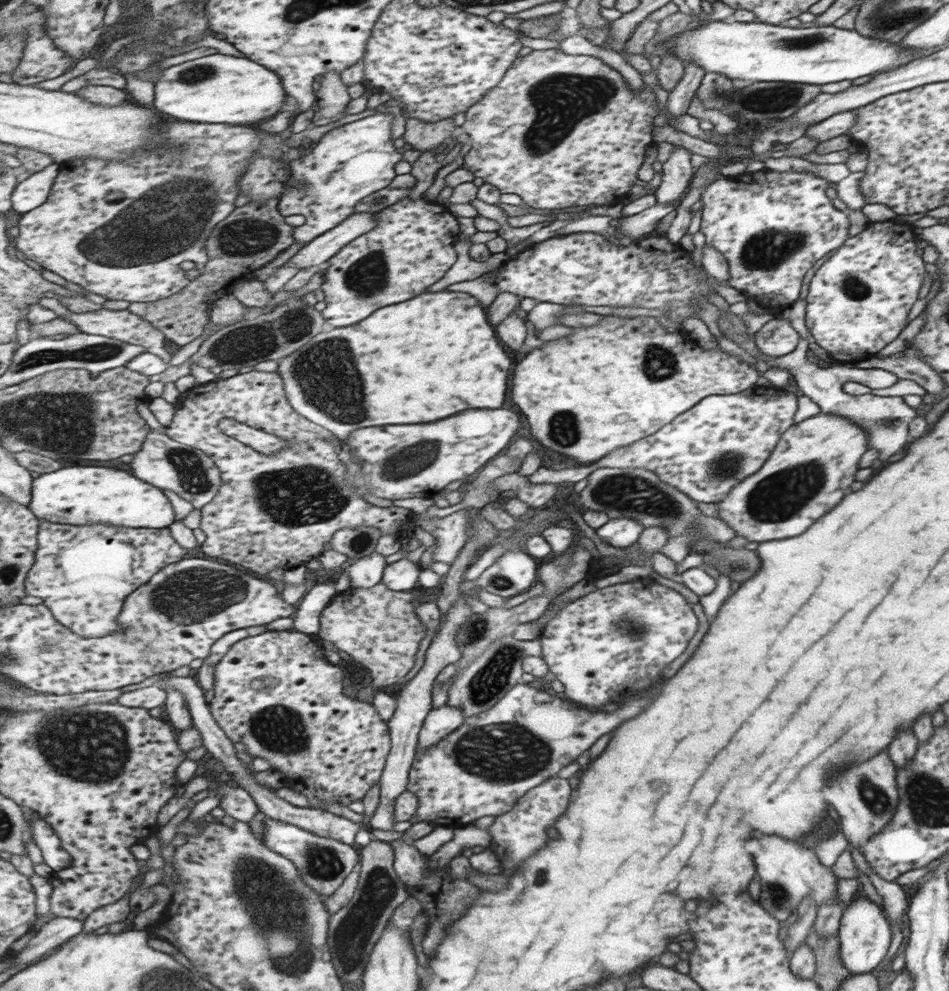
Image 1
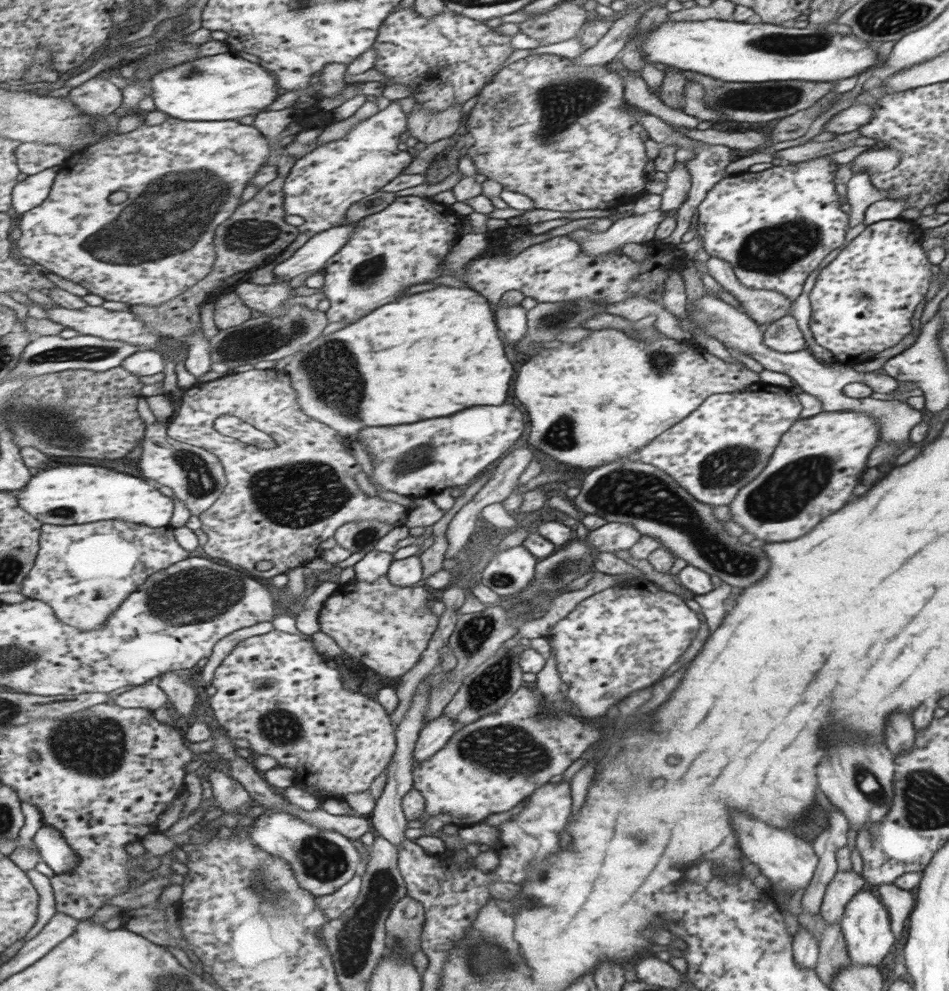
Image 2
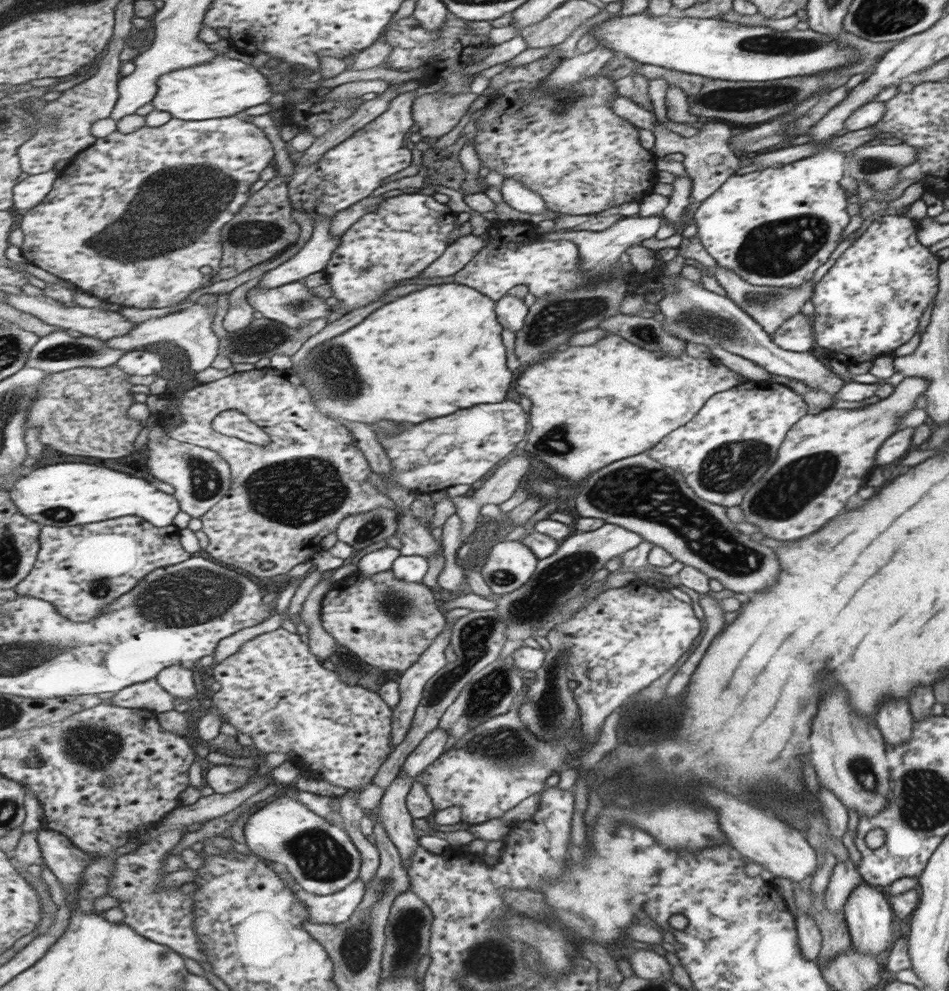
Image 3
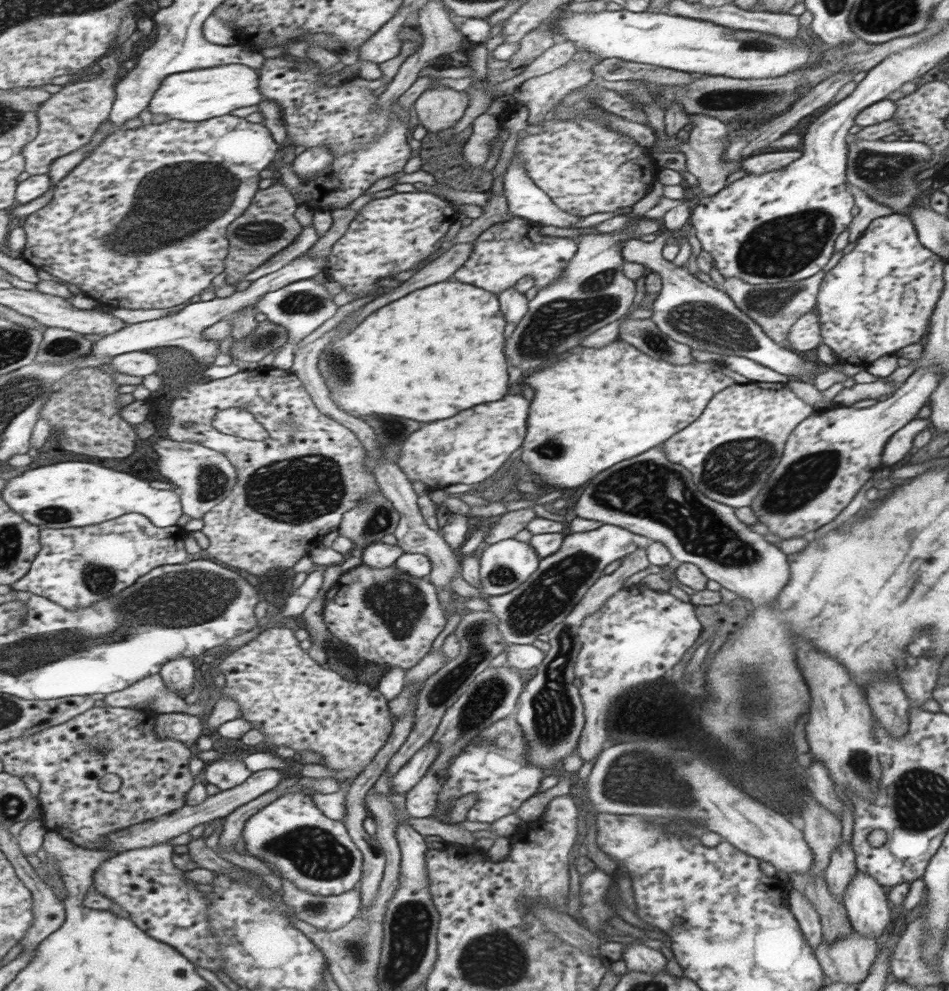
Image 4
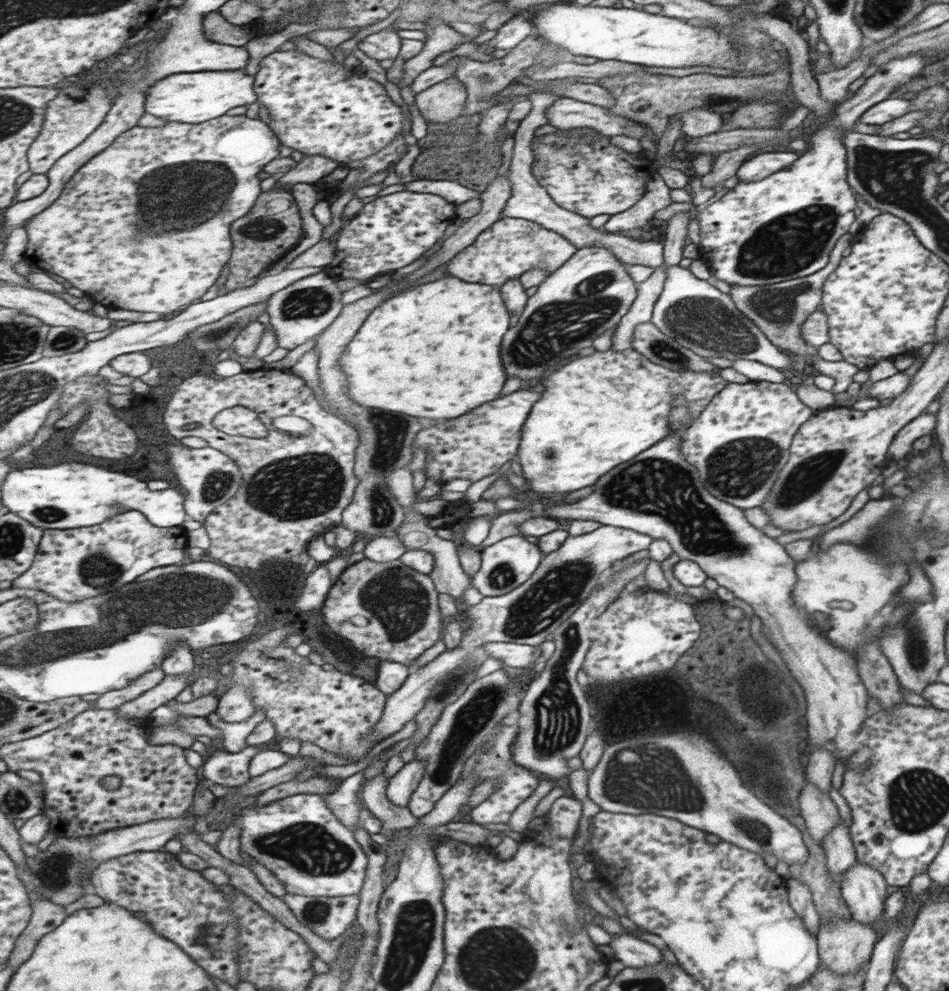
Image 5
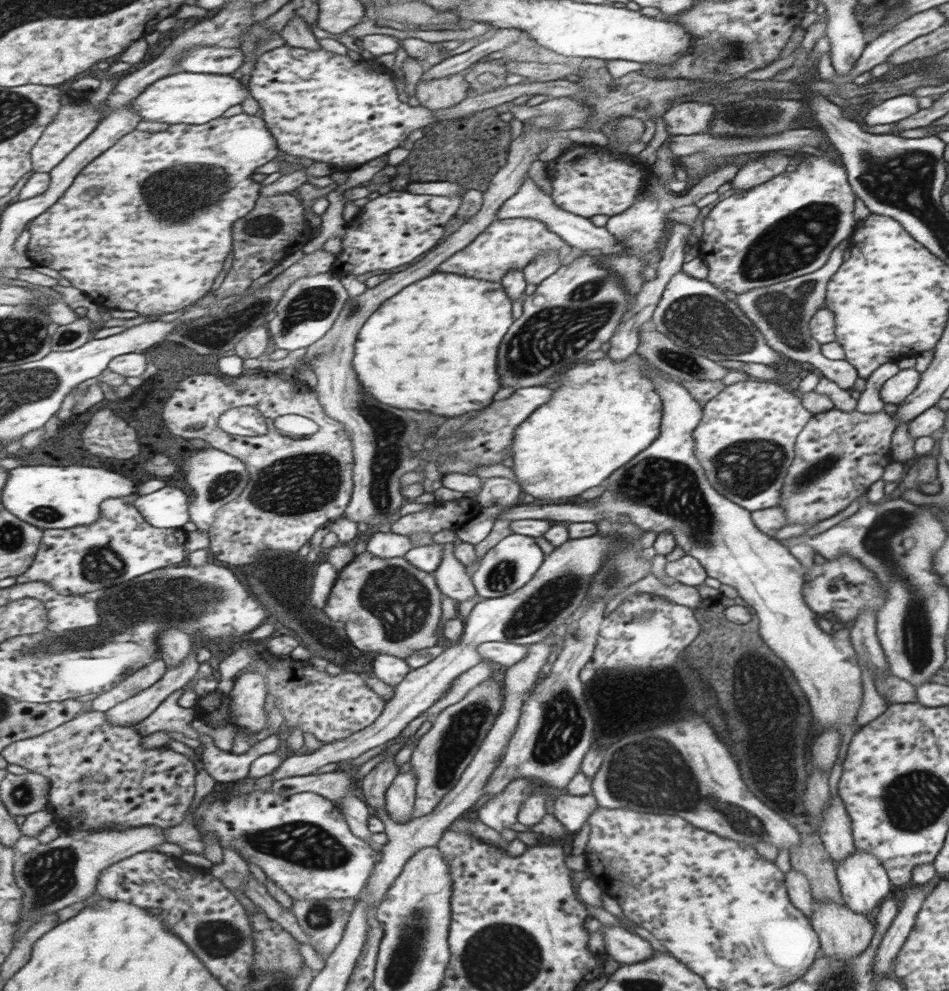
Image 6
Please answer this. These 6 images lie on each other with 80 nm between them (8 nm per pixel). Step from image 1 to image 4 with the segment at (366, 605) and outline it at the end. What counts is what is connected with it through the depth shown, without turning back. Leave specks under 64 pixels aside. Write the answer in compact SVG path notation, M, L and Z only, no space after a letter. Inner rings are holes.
M362 563L344 573L326 596L324 621L332 634L349 642L359 656L391 667L417 666L431 653L447 624L435 585L429 578L403 574L397 564L375 568Z

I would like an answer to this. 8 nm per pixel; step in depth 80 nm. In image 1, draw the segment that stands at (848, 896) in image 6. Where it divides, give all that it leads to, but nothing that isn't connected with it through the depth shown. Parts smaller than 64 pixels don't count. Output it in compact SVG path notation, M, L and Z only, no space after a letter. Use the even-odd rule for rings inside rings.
M866 896L857 898L844 908L836 935L841 962L851 975L871 972L887 954L891 942L890 926L882 907Z

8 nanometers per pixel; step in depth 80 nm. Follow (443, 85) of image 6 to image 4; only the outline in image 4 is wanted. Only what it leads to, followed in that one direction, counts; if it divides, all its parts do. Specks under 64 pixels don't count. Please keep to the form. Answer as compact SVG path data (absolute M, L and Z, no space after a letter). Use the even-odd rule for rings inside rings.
M438 86L428 89L417 100L415 111L420 124L428 133L439 134L452 130L471 106L471 96L466 91Z

